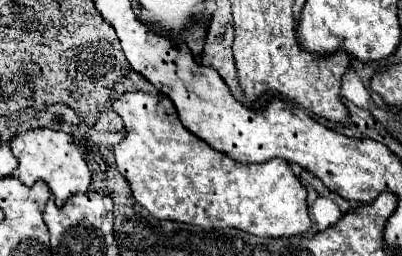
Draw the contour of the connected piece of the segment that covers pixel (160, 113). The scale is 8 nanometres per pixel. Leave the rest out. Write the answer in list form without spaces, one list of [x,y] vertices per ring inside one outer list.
[[[129,93],[117,99],[113,109],[121,115],[127,131],[123,141],[113,149],[117,169],[127,179],[135,201],[157,219],[173,219],[203,229],[235,227],[257,237],[273,239],[293,237],[311,229],[311,219],[307,213],[307,189],[301,185],[299,177],[291,171],[287,161],[271,159],[263,165],[237,165],[237,161],[225,153],[213,151],[207,143],[187,131],[181,125],[171,99],[165,95]]]

